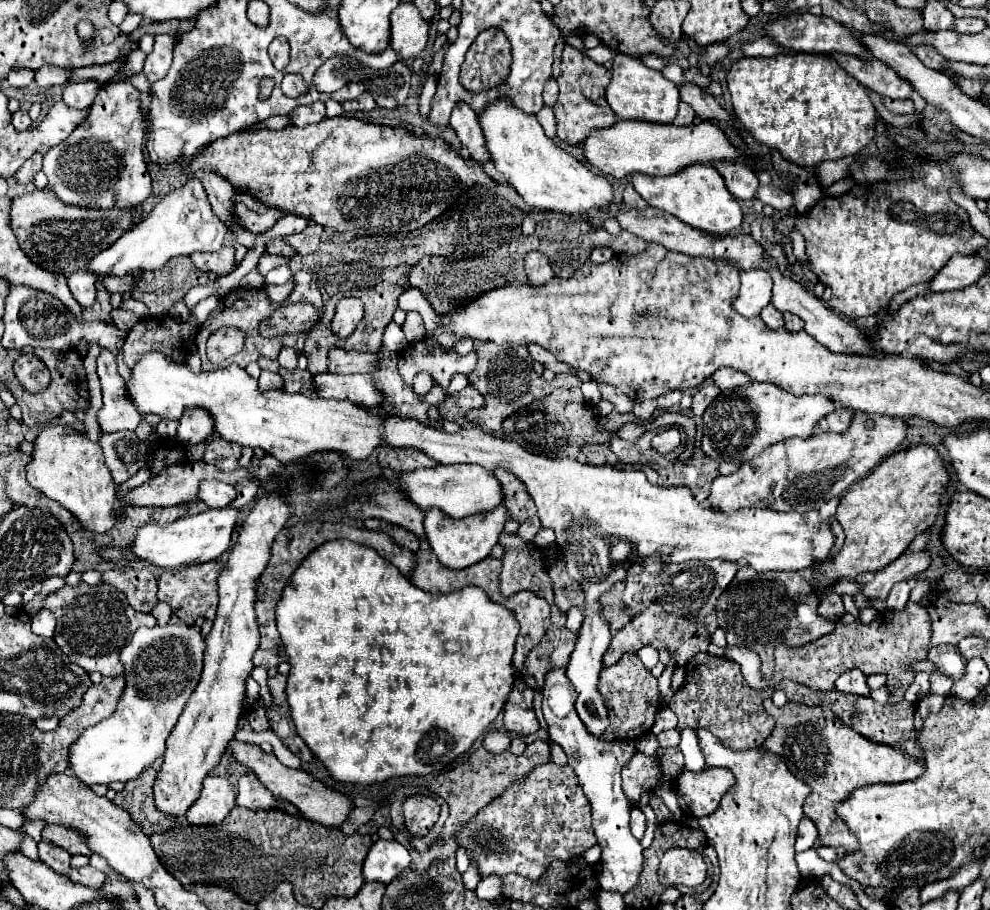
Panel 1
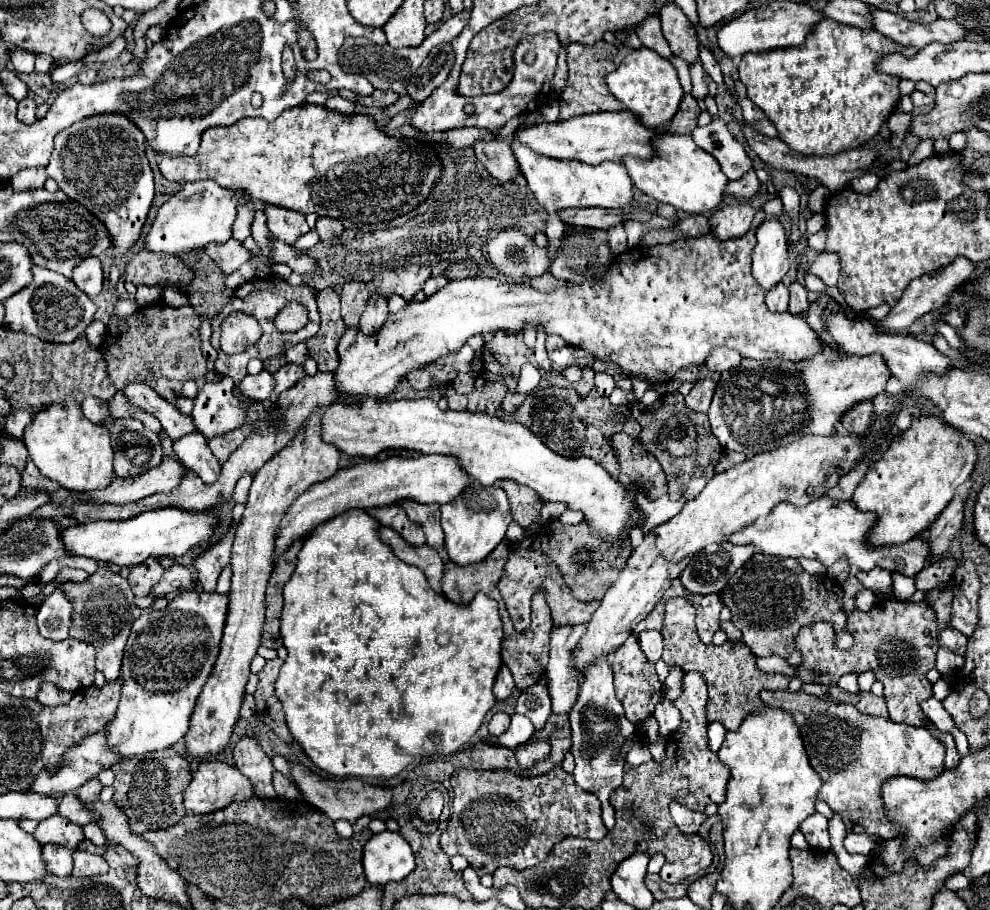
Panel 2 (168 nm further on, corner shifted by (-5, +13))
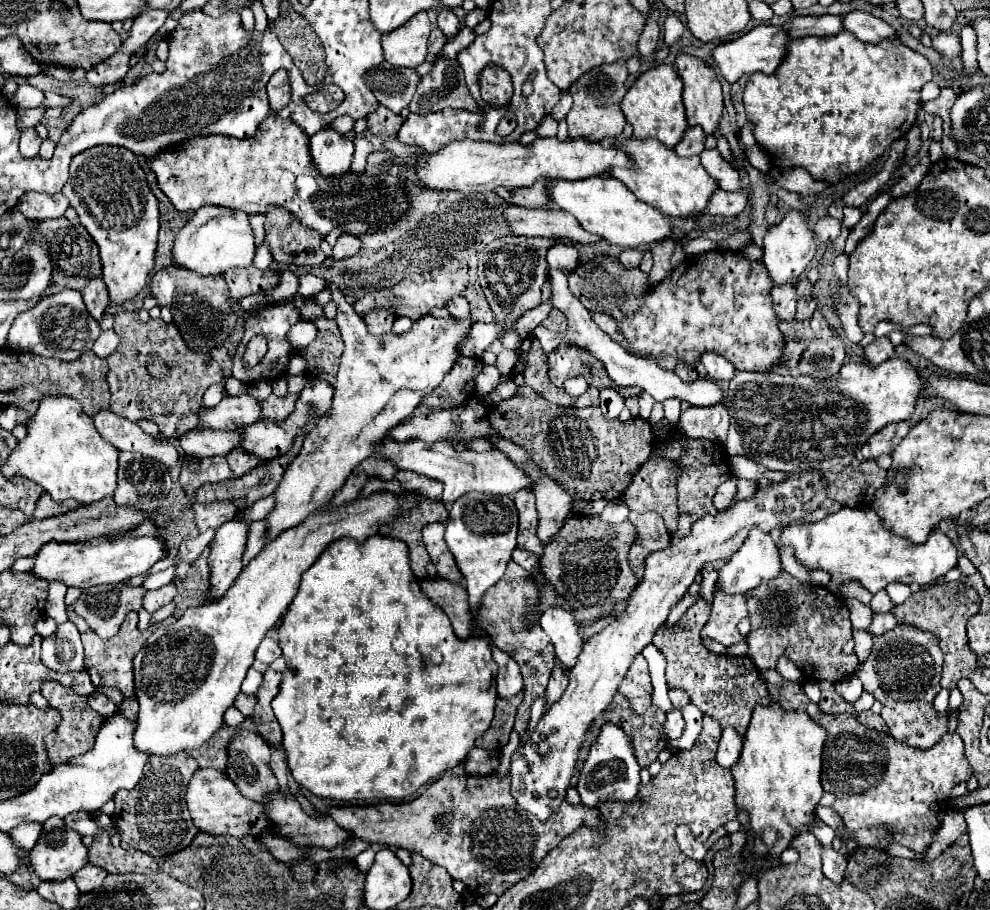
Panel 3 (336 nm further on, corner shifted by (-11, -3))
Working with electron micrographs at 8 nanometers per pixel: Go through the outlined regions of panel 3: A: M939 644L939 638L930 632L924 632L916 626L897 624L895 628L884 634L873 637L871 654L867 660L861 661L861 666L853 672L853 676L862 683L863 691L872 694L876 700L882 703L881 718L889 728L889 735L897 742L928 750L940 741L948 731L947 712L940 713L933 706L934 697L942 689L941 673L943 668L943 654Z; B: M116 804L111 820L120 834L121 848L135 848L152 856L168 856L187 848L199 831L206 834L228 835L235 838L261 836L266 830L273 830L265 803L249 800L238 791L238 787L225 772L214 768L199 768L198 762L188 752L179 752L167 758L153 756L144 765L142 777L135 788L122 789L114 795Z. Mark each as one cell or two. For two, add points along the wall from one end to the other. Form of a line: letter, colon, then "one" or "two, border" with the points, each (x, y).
A: one
B: two, border (199, 769), (189, 779), (184, 794), (184, 803), (189, 816), (199, 830)

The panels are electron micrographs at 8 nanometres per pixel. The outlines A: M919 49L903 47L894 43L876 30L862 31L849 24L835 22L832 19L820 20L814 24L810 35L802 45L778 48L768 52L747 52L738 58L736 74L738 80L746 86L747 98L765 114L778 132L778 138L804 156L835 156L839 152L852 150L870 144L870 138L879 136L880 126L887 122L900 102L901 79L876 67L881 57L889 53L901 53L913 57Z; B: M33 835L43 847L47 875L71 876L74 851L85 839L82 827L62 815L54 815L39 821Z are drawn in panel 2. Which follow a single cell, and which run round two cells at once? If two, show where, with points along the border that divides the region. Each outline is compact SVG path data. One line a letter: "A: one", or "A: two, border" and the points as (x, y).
A: one
B: two, border (42, 846), (45, 843), (51, 843), (69, 847), (73, 851)

